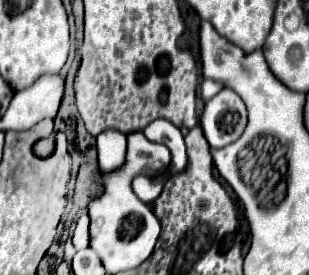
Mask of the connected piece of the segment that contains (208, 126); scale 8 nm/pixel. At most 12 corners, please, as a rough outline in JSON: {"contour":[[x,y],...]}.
{"contour":[[226,87],[204,105],[200,125],[210,147],[244,131],[246,107]]}

